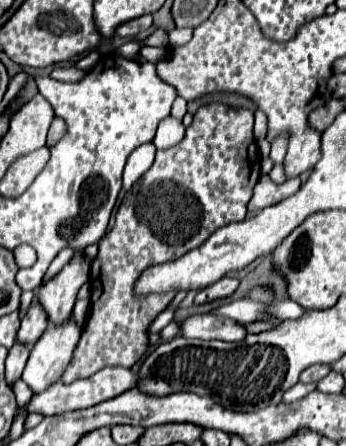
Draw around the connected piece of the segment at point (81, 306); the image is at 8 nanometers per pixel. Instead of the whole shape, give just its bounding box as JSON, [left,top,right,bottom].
[72,299,88,327]

